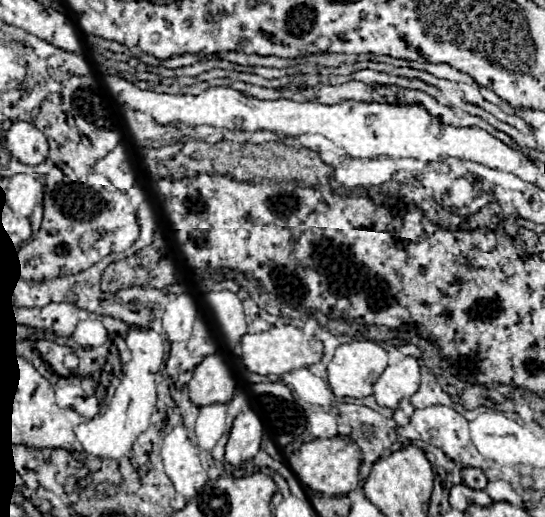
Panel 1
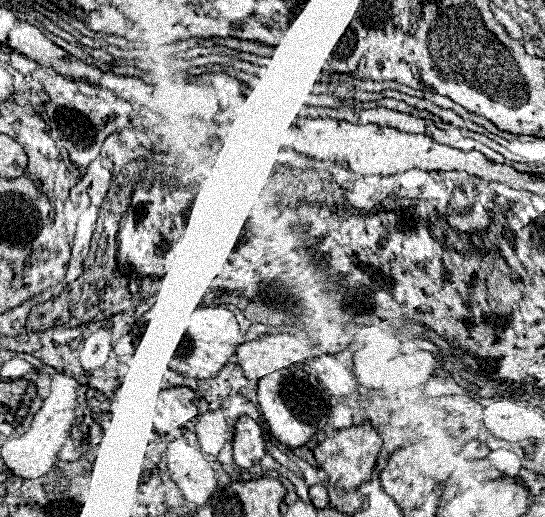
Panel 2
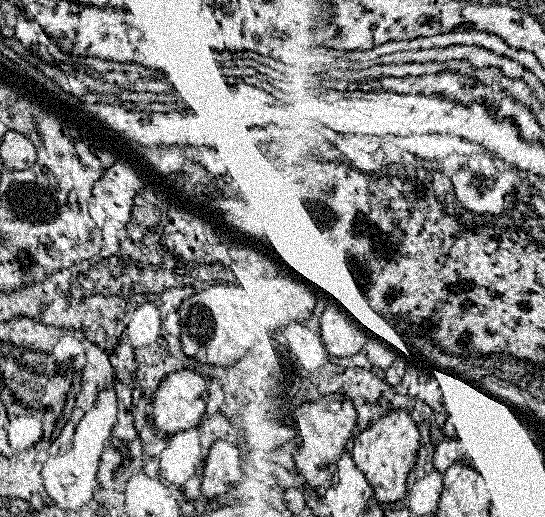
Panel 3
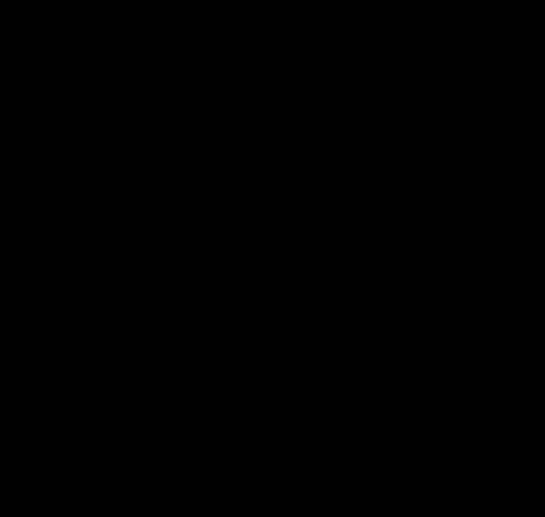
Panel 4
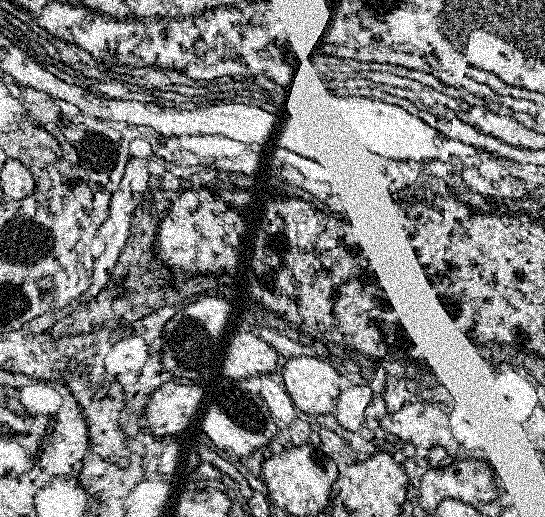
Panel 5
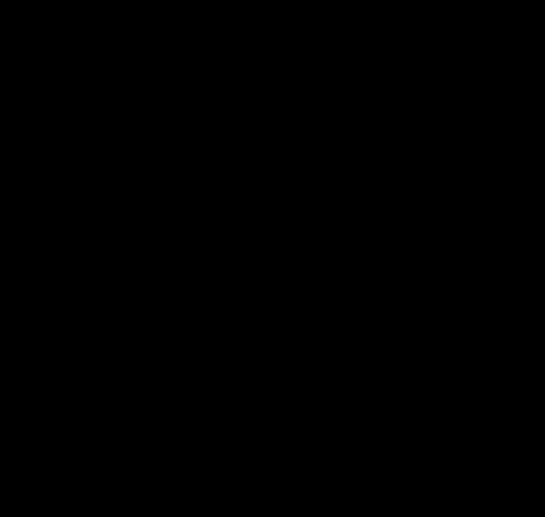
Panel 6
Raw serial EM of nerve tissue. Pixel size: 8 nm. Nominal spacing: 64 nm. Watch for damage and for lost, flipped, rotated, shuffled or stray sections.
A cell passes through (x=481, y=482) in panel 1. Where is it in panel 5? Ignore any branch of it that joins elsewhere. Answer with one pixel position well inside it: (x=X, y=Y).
(x=439, y=459)

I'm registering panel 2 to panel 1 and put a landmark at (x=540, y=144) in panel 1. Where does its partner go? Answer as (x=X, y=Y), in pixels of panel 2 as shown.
(x=529, y=155)

